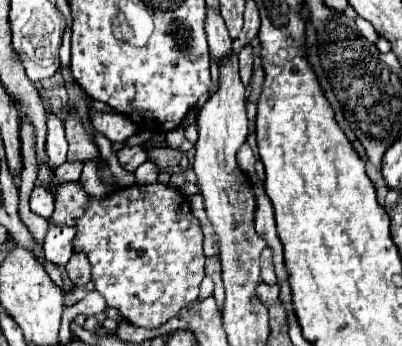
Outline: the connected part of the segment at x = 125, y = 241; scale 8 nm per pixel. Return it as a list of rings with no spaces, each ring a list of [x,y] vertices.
[[[130,185],[118,189],[104,199],[90,197],[86,211],[78,217],[74,235],[74,253],[86,253],[92,267],[92,281],[96,291],[106,299],[106,305],[118,309],[120,315],[136,327],[160,327],[172,319],[180,309],[198,299],[198,287],[204,279],[202,229],[190,211],[188,197],[172,185]]]

